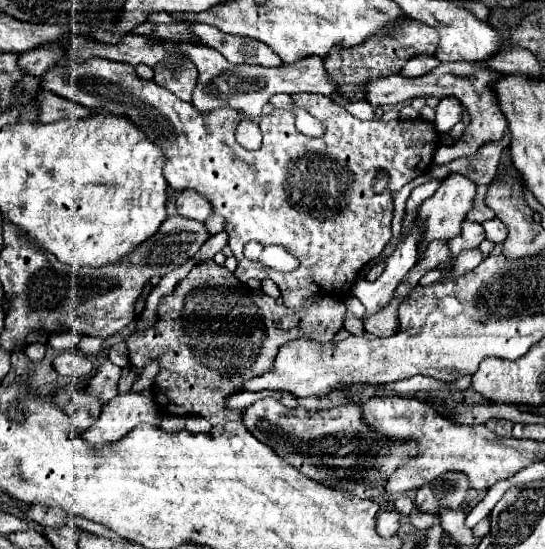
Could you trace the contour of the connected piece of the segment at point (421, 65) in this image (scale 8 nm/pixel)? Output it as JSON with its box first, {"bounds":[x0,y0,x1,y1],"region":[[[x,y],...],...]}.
{"bounds":[400,56,440,78],"region":[[[414,56],[406,62],[406,66],[400,70],[400,74],[408,76],[408,78],[418,78],[418,76],[424,76],[426,72],[430,72],[438,64],[440,62],[434,56]]]}

